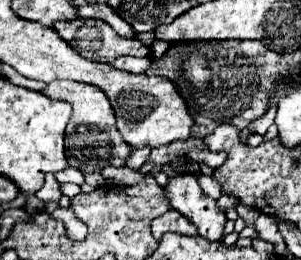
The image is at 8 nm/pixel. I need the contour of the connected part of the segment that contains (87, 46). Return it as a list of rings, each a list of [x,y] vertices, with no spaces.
[[[69,20],[51,26],[65,42],[69,42],[83,58],[111,64],[119,56],[149,56],[151,50],[139,38],[121,38],[101,20]]]

